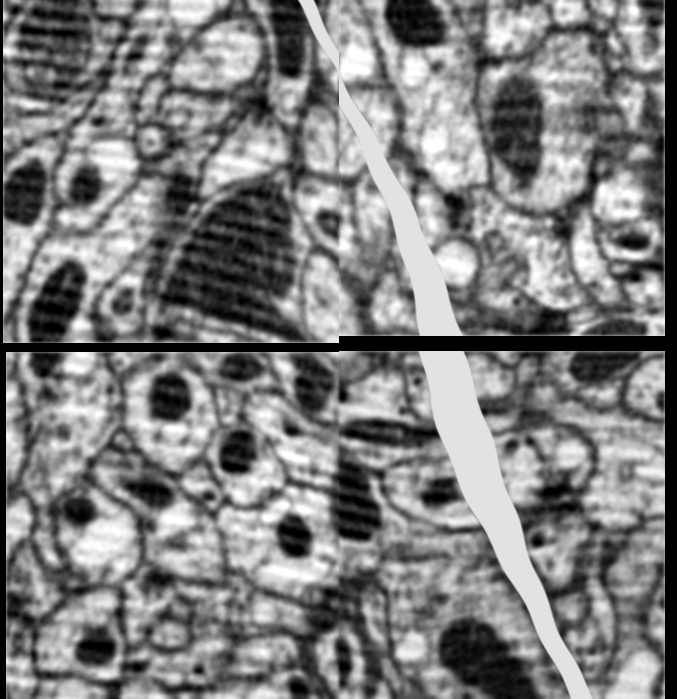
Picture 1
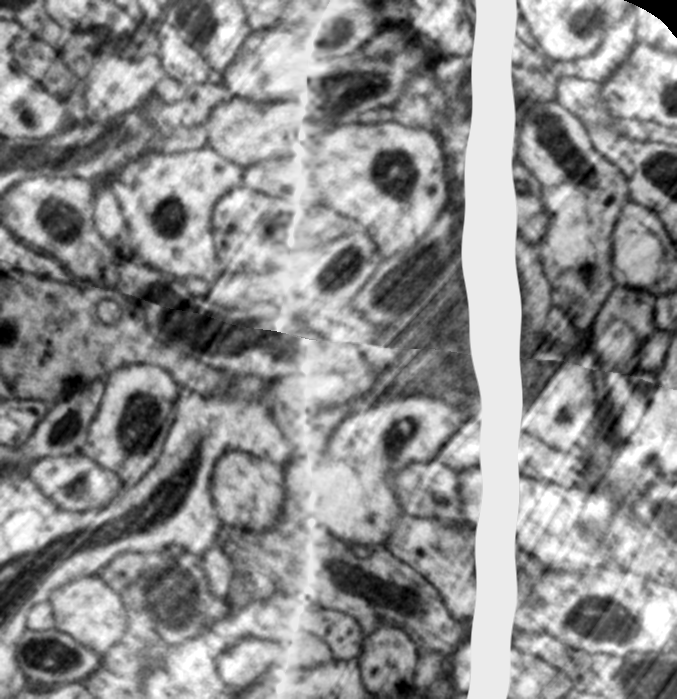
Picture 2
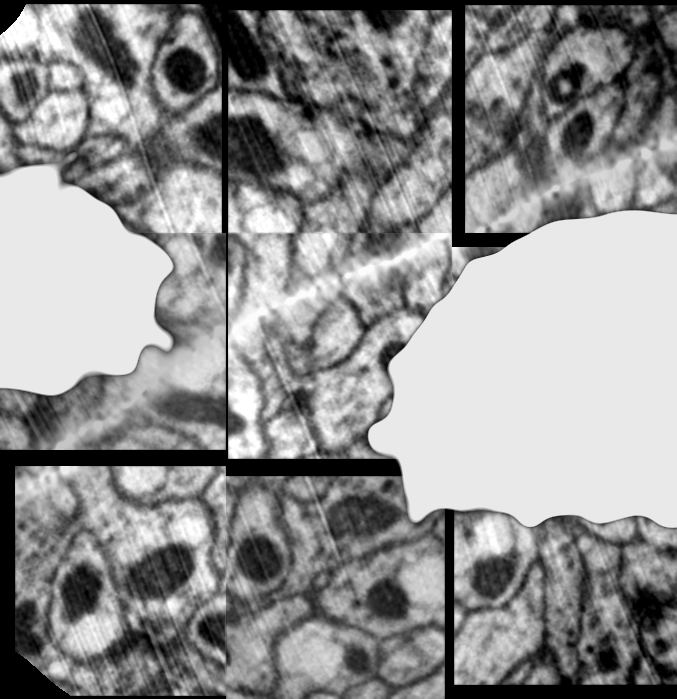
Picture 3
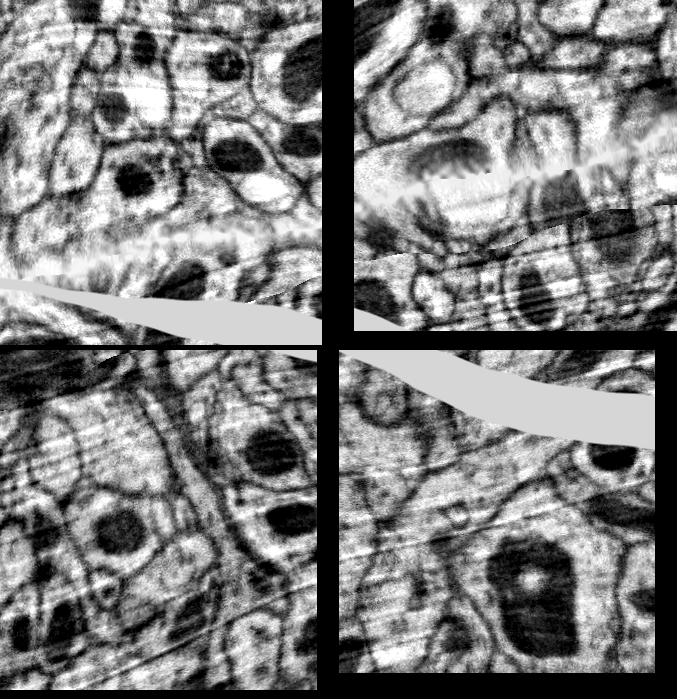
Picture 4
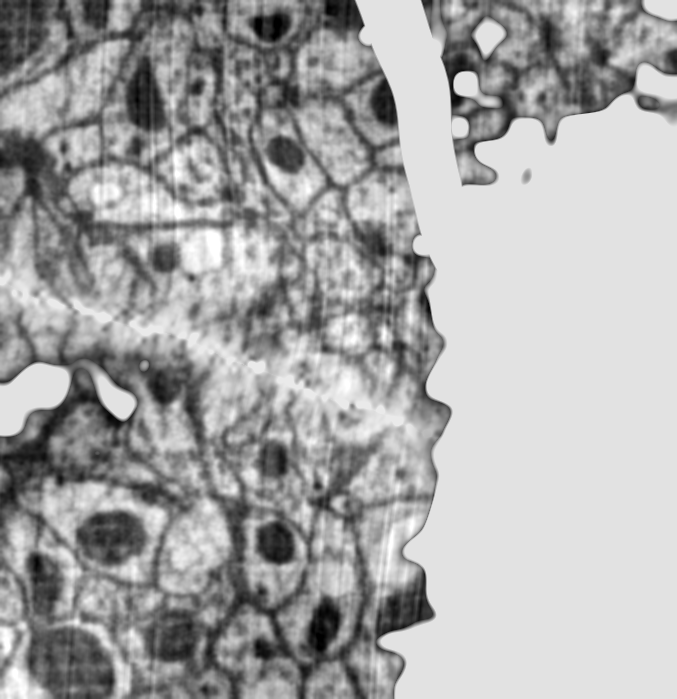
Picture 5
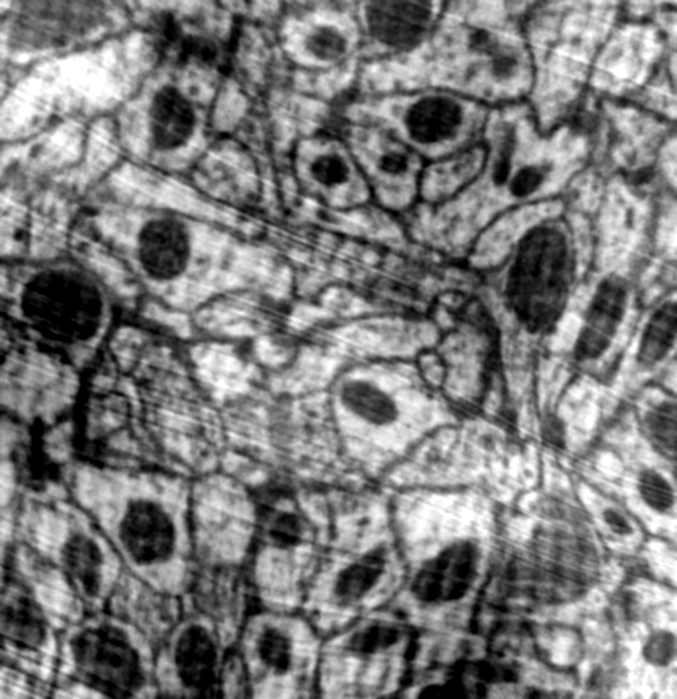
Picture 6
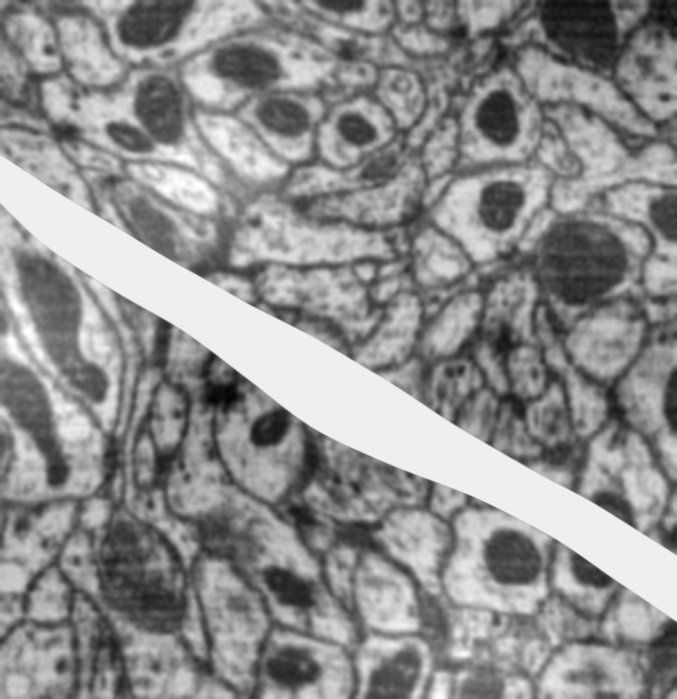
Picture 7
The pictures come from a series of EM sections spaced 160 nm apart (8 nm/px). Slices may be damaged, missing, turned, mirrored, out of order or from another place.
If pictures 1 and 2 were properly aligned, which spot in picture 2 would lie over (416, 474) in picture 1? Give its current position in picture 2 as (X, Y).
(172, 401)

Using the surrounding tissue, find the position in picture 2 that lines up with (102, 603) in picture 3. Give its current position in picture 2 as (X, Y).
(632, 611)

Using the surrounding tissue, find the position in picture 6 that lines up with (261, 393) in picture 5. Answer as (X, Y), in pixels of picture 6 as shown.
(259, 378)

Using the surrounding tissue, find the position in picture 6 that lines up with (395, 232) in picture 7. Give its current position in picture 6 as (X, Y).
(302, 272)

